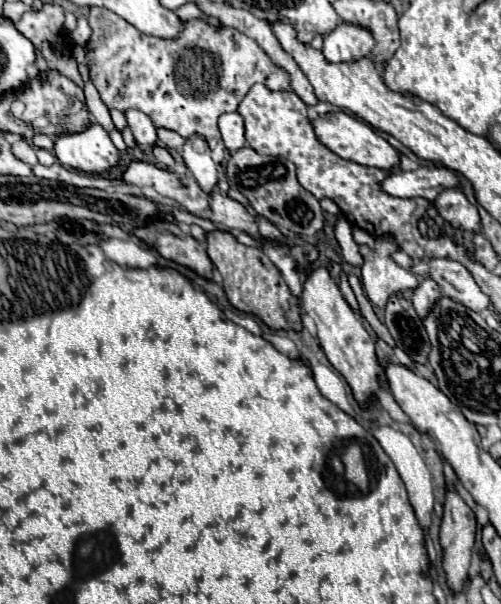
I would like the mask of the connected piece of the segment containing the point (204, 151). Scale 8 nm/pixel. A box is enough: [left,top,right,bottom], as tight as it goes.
[182,134,218,192]

